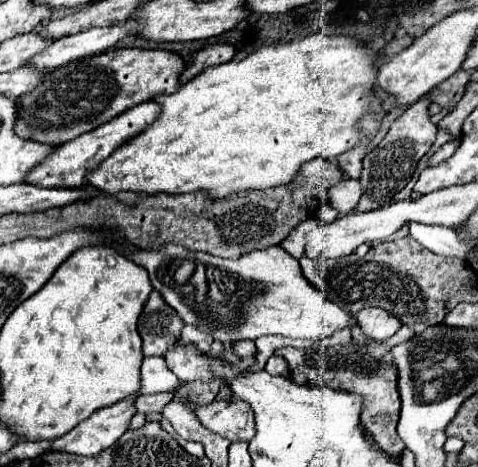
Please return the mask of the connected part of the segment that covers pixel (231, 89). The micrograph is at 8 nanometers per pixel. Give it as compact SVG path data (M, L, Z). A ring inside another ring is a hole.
M314 33L300 41L262 47L240 61L208 67L176 93L156 95L154 101L162 107L160 117L140 135L120 145L120 149L114 149L84 179L106 195L120 191L146 195L204 191L208 197L226 197L242 189L286 185L306 161L314 157L338 157L364 137L358 129L358 119L368 113L368 101L378 73L378 65L372 65L372 53L352 37Z

